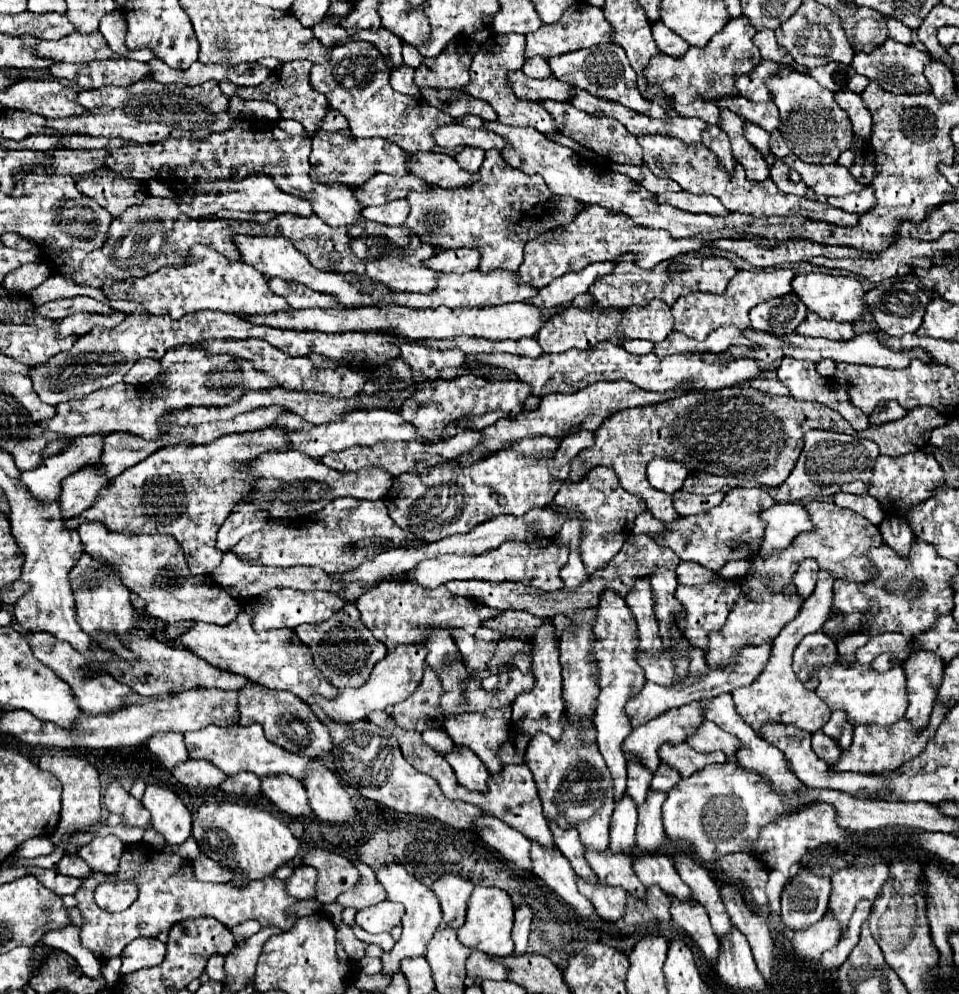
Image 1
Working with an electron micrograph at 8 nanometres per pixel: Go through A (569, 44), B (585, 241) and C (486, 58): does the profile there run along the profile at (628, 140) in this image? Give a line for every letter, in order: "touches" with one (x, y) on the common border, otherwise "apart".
A: apart
B: apart
C: touches (550, 115)

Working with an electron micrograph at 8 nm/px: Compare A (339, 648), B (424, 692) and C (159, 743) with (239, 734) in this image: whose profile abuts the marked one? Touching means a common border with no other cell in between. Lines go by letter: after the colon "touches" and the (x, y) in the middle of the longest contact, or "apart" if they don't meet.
A: apart
B: apart
C: touches (185, 745)

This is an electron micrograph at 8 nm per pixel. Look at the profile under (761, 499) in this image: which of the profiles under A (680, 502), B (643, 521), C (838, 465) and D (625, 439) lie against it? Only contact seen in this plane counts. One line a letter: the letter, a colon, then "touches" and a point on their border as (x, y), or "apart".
A: touches (705, 511)
B: touches (659, 533)
C: touches (770, 495)
D: touches (671, 519)

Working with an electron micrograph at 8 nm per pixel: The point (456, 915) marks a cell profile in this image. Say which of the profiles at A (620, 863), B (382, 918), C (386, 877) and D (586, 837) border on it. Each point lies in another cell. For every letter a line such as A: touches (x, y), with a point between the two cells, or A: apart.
A: apart
B: apart
C: touches (439, 906)
D: apart

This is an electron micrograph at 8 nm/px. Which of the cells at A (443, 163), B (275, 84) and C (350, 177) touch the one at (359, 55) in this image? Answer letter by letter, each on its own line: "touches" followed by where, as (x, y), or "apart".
A: touches (420, 151)
B: touches (315, 89)
C: touches (381, 138)

